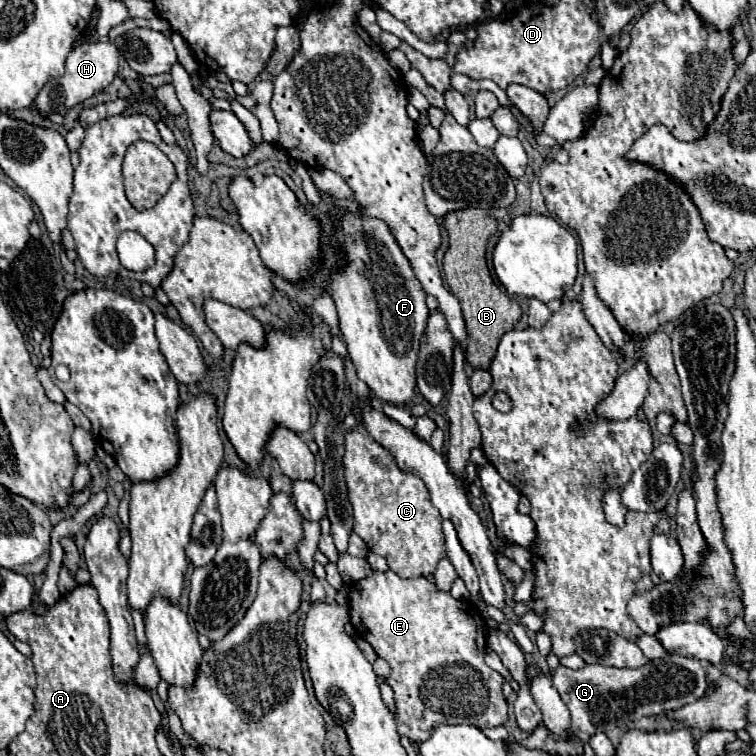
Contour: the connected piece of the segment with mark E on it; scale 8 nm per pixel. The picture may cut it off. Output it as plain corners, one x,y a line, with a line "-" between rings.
392,570
374,572
370,578
354,582
350,588
350,622
360,636
384,658
392,672
386,678
394,690
398,712
398,732
408,736
414,744
420,744
432,736
440,724
472,724
476,728
504,726
508,720
508,708
502,694
504,678
488,668
484,662
484,650
476,638
484,622
478,608
468,600
456,600
448,592
436,588
426,578
400,578

